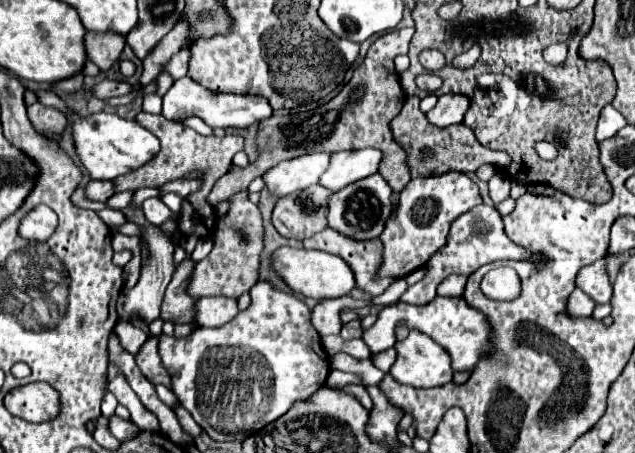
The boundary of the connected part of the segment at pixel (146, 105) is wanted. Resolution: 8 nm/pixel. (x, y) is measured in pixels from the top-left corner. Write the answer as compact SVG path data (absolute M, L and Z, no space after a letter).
M156 93L144 95L142 110L147 113L161 114L162 98L158 96Z

